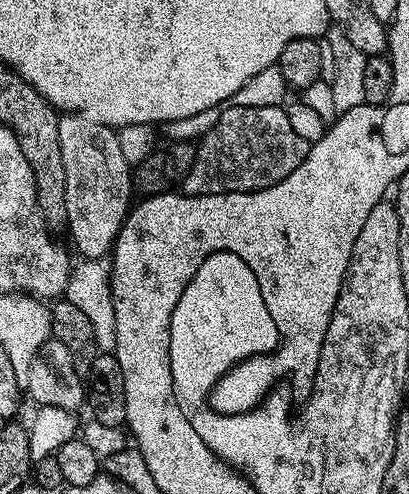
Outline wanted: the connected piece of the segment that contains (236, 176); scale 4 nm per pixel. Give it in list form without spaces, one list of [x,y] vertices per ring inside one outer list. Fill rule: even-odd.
[[[284,103],[279,105],[235,105],[233,107],[226,107],[219,117],[219,122],[212,124],[212,127],[208,127],[203,134],[199,134],[188,149],[189,161],[187,162],[187,170],[183,174],[183,178],[179,185],[180,191],[186,196],[206,196],[207,194],[219,194],[220,192],[250,192],[251,190],[259,190],[263,186],[275,182],[275,178],[287,174],[287,170],[291,170],[296,166],[303,158],[303,154],[307,151],[309,145],[310,141],[305,140],[303,134],[299,134],[299,130],[295,130],[295,126],[291,126],[289,110]]]

